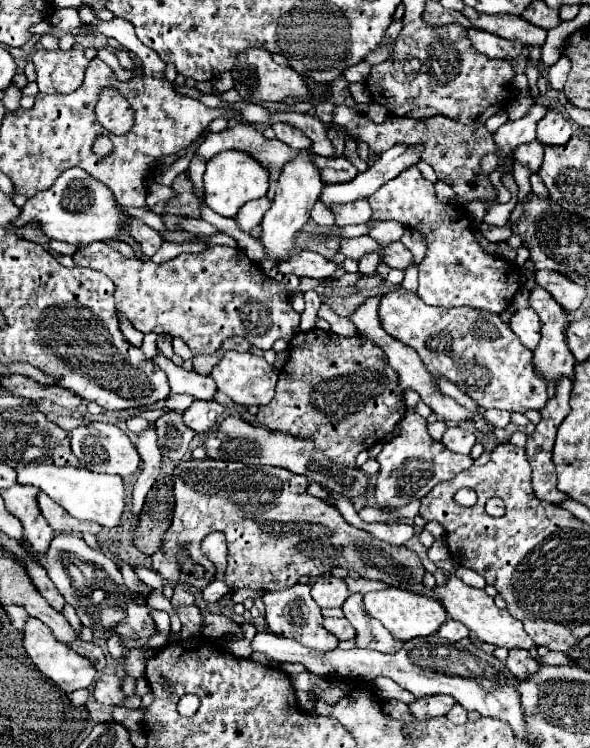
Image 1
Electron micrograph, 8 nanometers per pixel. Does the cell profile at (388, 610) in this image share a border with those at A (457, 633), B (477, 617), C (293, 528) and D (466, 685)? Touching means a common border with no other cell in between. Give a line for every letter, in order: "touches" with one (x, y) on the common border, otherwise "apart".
A: touches (441, 625)
B: touches (440, 603)
C: touches (408, 590)
D: touches (419, 636)

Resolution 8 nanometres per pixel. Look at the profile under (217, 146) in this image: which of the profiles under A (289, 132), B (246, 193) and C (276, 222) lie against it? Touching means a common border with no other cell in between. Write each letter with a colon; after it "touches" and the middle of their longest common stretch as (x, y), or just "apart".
A: touches (286, 144)
B: touches (246, 153)
C: touches (288, 161)

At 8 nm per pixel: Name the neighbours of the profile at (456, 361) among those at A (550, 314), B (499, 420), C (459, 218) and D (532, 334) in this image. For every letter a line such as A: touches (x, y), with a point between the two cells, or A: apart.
A: touches (535, 371)
B: touches (498, 409)
C: touches (456, 307)
D: touches (519, 339)

